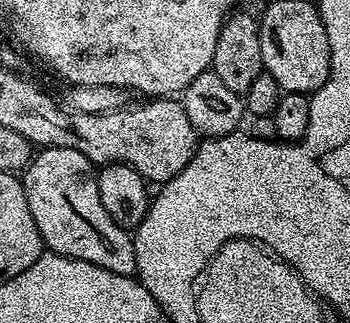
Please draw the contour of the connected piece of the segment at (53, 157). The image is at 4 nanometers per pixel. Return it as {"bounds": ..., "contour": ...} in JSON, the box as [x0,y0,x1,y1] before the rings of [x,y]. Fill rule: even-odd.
{"bounds":[21,147,137,275],"contour":[[[60,147],[36,150],[21,178],[29,201],[29,213],[33,213],[33,221],[37,221],[44,244],[54,254],[89,261],[101,269],[109,269],[109,273],[135,275],[137,257],[132,232],[117,225],[113,217],[105,213],[97,189],[97,167],[85,153]]]}

